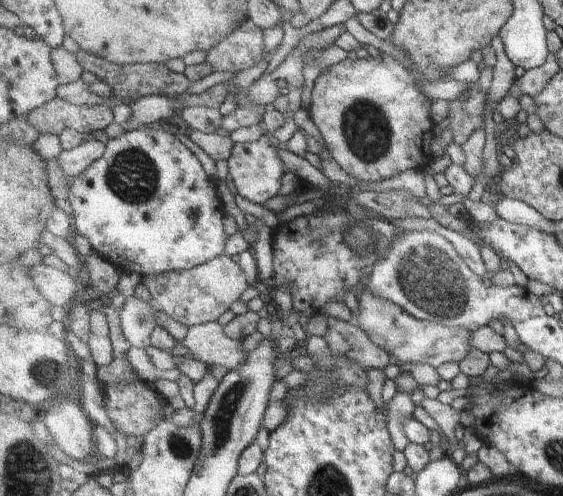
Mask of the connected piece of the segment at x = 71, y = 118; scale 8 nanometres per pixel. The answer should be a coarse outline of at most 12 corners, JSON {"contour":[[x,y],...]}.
{"contour":[[57,97],[31,111],[23,125],[60,137],[106,129],[106,105],[77,106]]}

